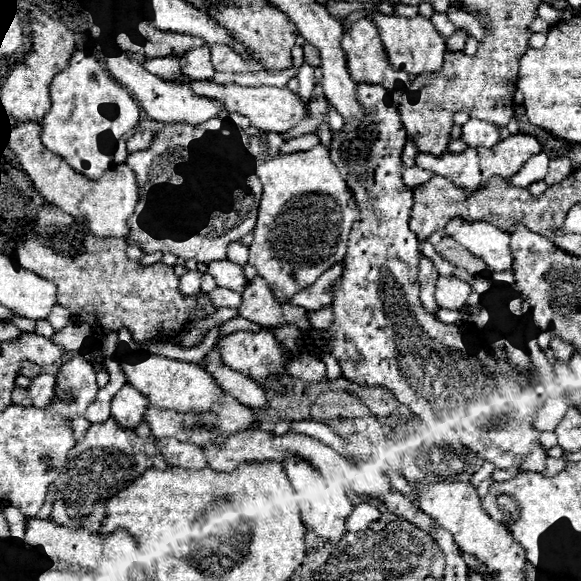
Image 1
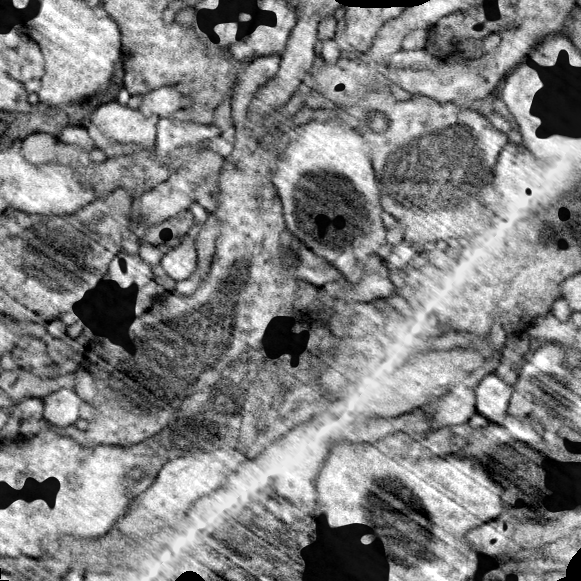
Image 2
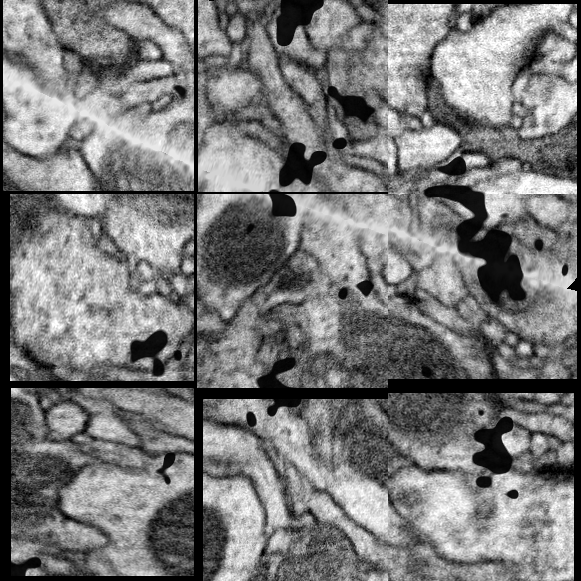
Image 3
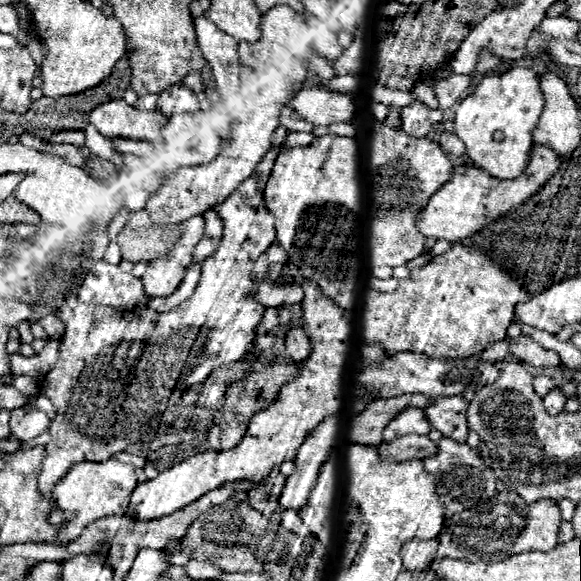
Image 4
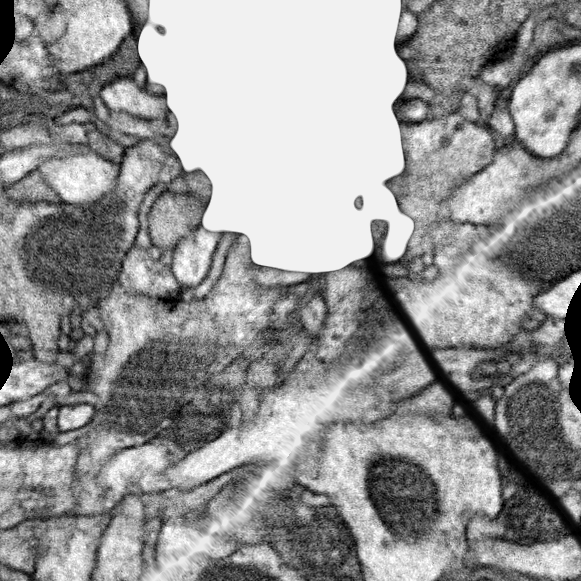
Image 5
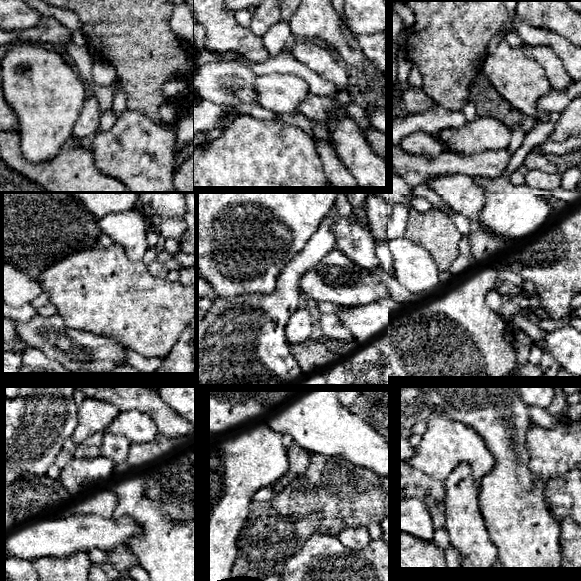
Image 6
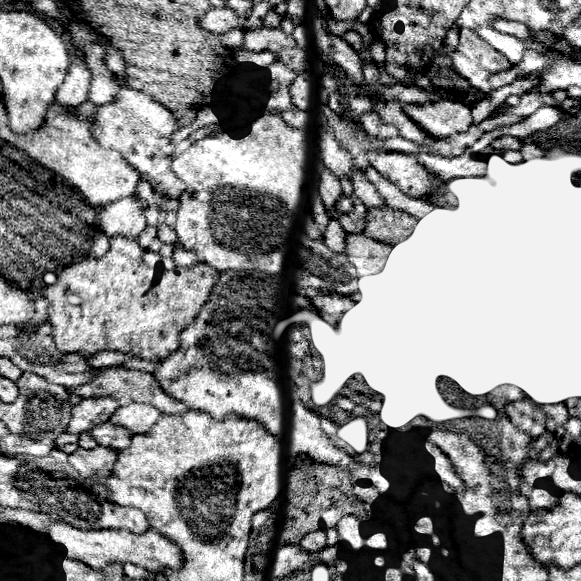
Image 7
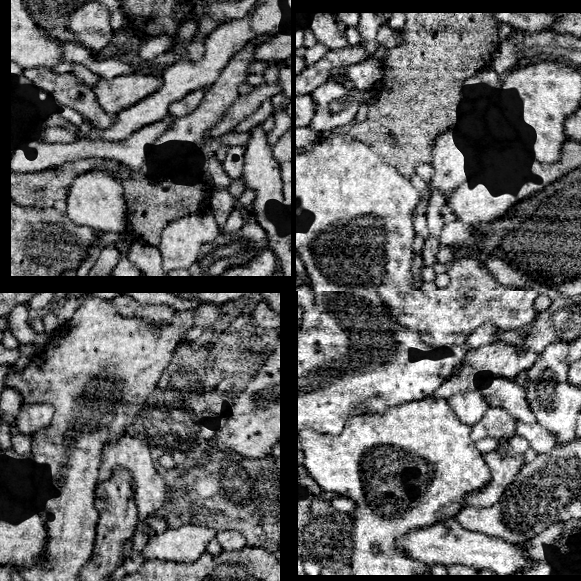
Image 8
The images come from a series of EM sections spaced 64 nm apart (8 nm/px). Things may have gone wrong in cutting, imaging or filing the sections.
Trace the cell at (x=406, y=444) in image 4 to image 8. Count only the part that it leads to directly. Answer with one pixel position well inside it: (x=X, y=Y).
(x=497, y=423)

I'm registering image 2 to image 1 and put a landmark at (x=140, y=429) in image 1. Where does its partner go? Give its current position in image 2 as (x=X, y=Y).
(x=477, y=419)

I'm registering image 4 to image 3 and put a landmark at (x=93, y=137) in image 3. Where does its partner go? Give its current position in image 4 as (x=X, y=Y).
(x=439, y=155)

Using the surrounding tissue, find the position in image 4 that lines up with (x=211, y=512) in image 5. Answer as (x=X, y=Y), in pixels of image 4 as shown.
(x=189, y=536)

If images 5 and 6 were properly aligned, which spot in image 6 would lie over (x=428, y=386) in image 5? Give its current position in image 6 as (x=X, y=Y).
(x=177, y=412)

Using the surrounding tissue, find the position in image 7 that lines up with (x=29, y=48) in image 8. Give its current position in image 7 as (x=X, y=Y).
(x=539, y=80)

